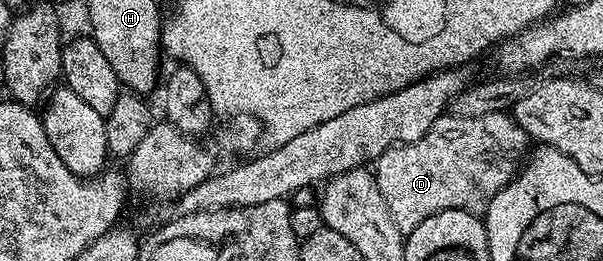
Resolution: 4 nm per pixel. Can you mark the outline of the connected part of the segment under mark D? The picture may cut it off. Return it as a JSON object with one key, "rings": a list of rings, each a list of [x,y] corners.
{"rings":[[[494,111],[485,113],[485,117],[457,117],[444,113],[436,123],[421,137],[421,141],[400,143],[391,147],[373,164],[373,174],[377,181],[377,189],[381,189],[381,197],[385,197],[385,205],[389,205],[389,213],[397,224],[397,229],[406,237],[431,215],[449,209],[486,212],[487,206],[502,187],[506,187],[515,178],[528,154],[529,138],[525,129],[512,118],[508,112]]]}

